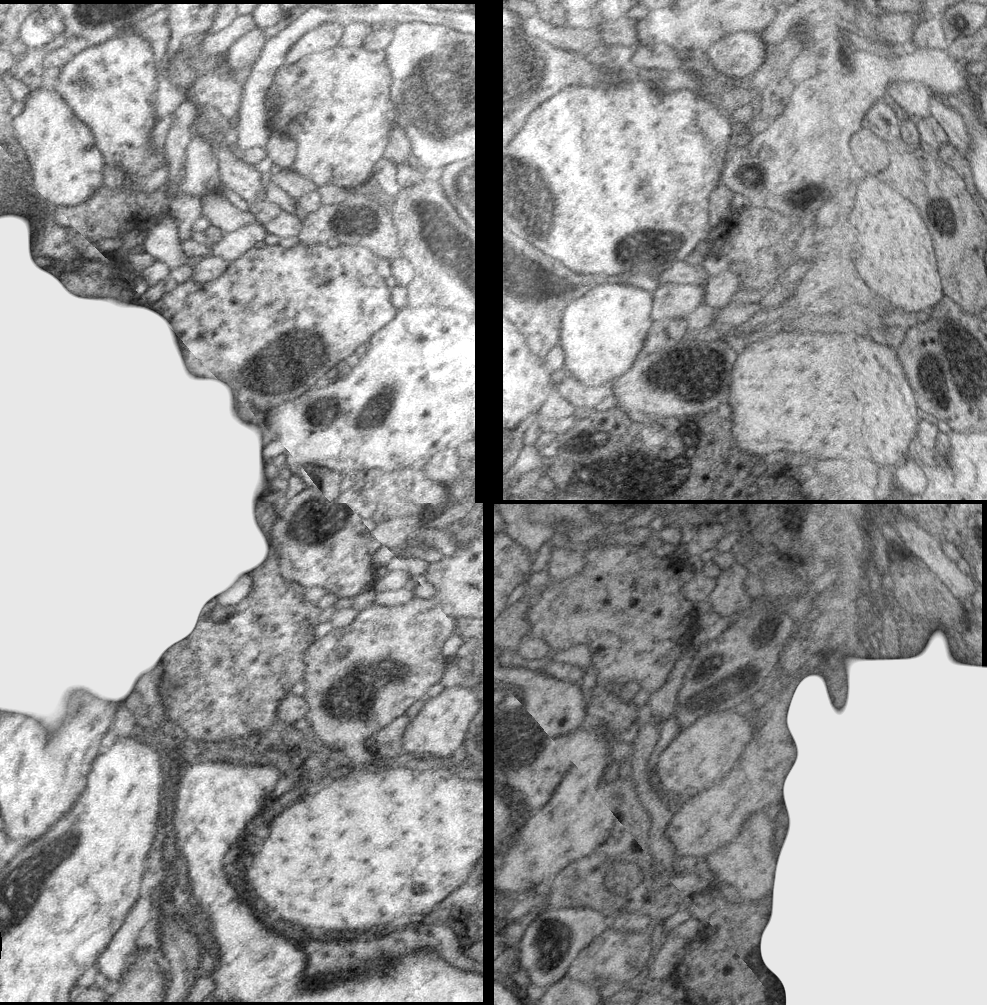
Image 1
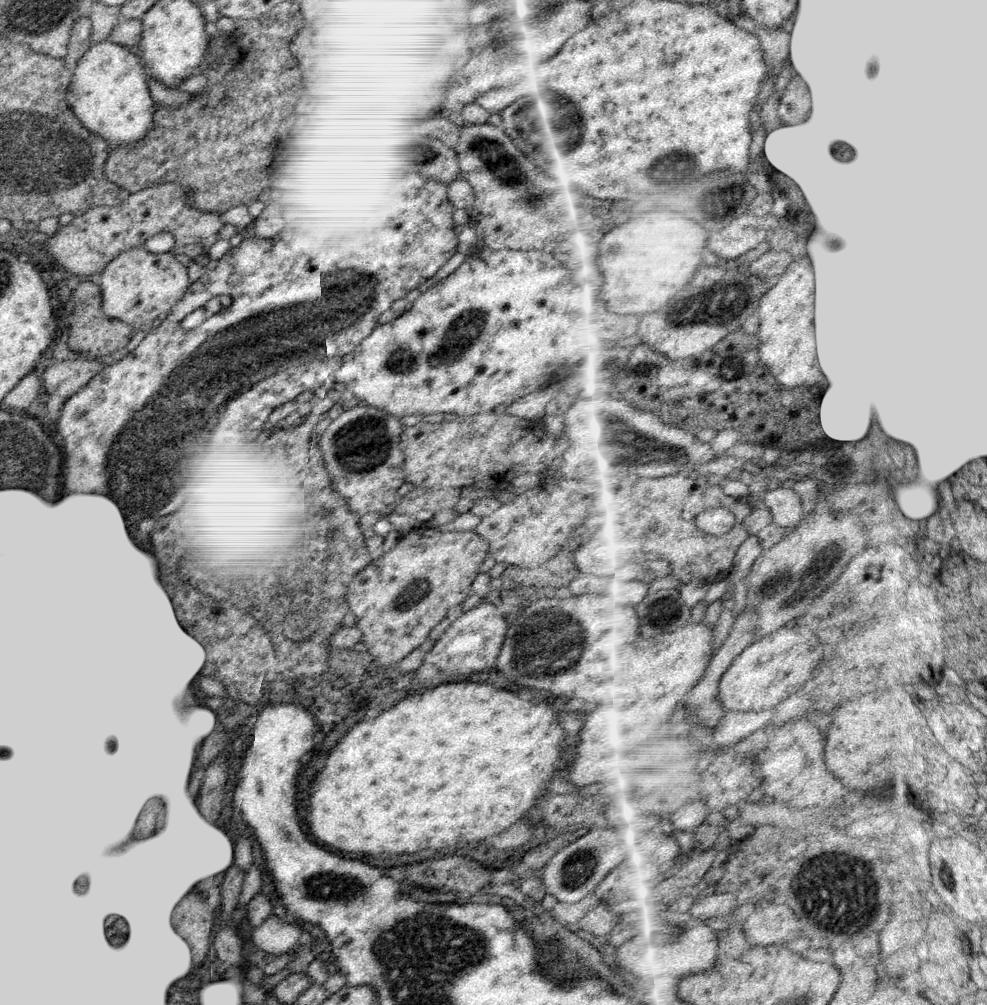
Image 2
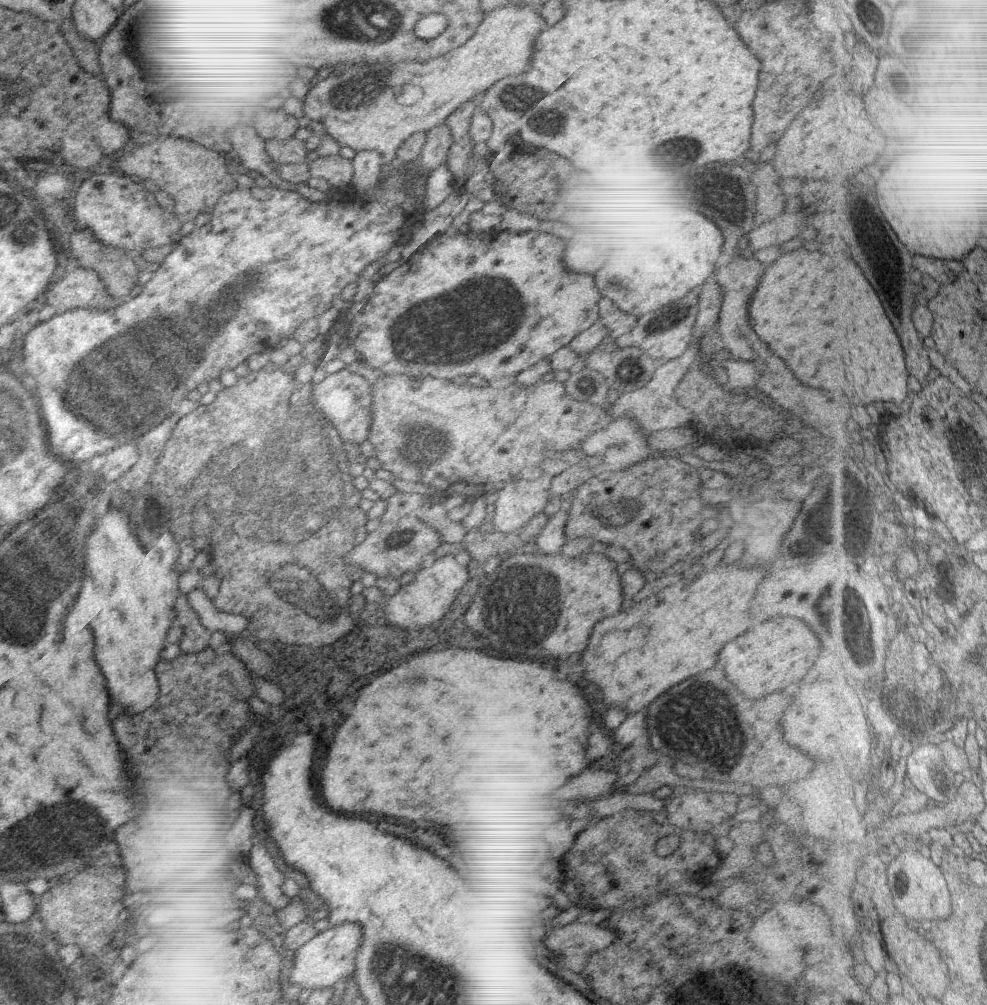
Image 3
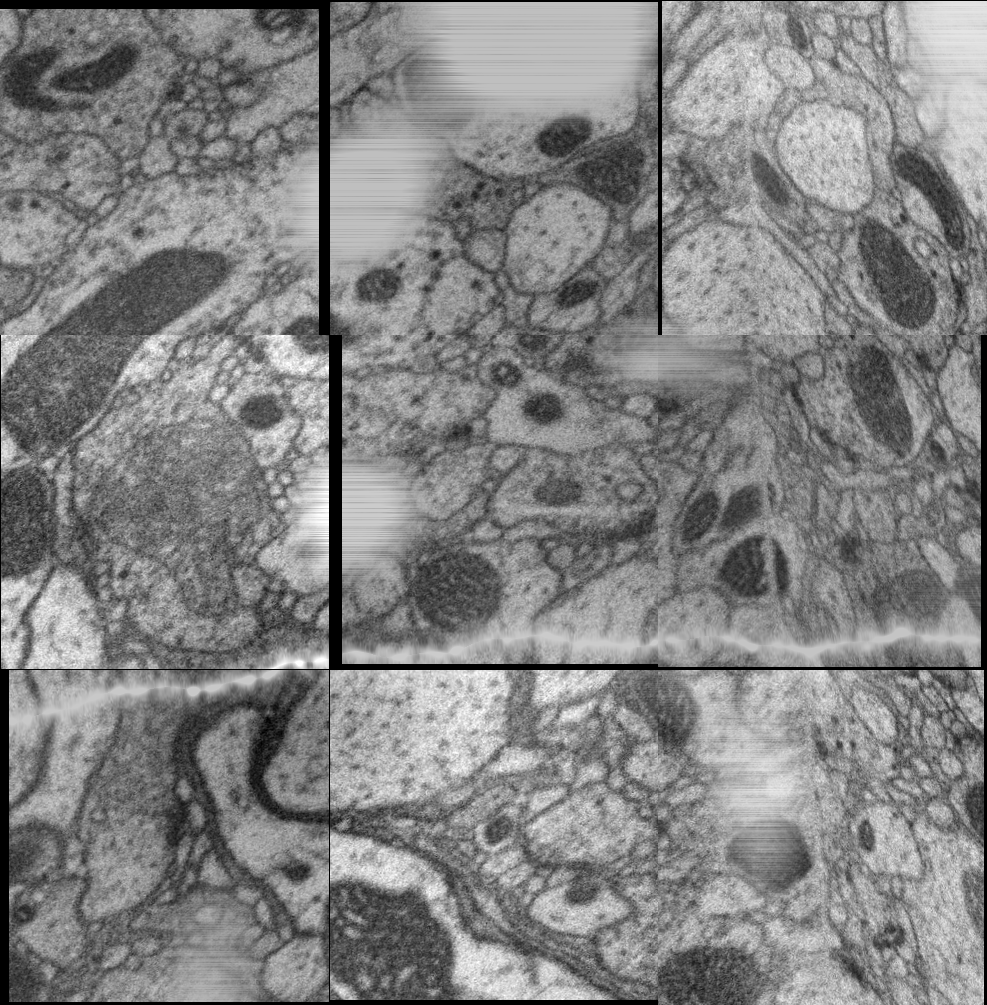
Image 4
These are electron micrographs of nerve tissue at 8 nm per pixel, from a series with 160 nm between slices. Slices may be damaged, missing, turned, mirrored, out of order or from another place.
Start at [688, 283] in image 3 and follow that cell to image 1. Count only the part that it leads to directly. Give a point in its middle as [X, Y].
[602, 334]

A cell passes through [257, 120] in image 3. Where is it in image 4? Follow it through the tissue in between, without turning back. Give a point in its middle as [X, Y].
[187, 123]

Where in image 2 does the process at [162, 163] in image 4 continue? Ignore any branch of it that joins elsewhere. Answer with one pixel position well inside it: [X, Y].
[269, 222]

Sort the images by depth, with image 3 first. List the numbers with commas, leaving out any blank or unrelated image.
3, 4, 2, 1

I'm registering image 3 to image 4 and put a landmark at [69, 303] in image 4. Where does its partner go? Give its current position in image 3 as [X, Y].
[143, 304]

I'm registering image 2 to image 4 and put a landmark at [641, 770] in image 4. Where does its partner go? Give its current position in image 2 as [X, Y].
[727, 799]

